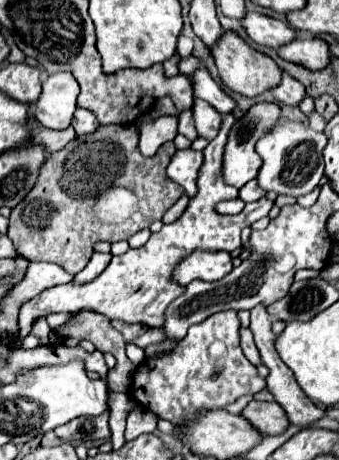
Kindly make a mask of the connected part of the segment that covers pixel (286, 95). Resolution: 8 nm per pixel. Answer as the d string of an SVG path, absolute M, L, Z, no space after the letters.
M282 73L280 83L278 83L276 87L272 87L270 91L272 91L272 95L276 97L276 101L286 103L286 105L298 105L300 99L302 99L304 93L306 93L304 87L302 87L302 83L298 83L294 77L290 77L290 75L286 75L286 73Z

